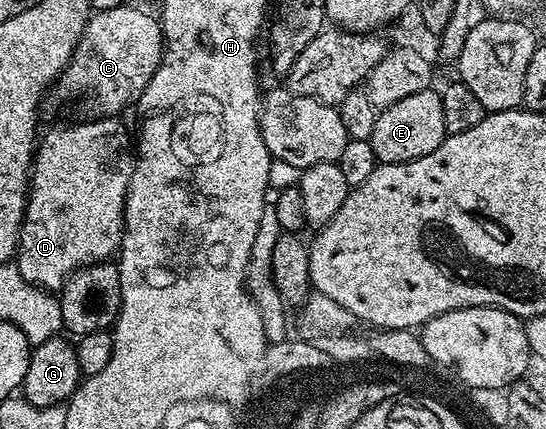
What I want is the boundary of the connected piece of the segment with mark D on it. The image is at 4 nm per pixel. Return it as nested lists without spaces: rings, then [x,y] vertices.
[[[90,117],[84,123],[67,123],[64,127],[55,127],[47,136],[40,138],[37,150],[33,155],[33,170],[29,175],[29,194],[27,197],[27,211],[23,214],[23,228],[19,230],[19,245],[17,248],[17,264],[22,277],[32,285],[43,288],[44,291],[58,292],[75,271],[91,264],[110,260],[118,252],[123,242],[123,210],[127,204],[127,190],[133,177],[133,169],[137,158],[136,148],[133,146],[133,135],[127,132],[127,127],[115,117]]]

